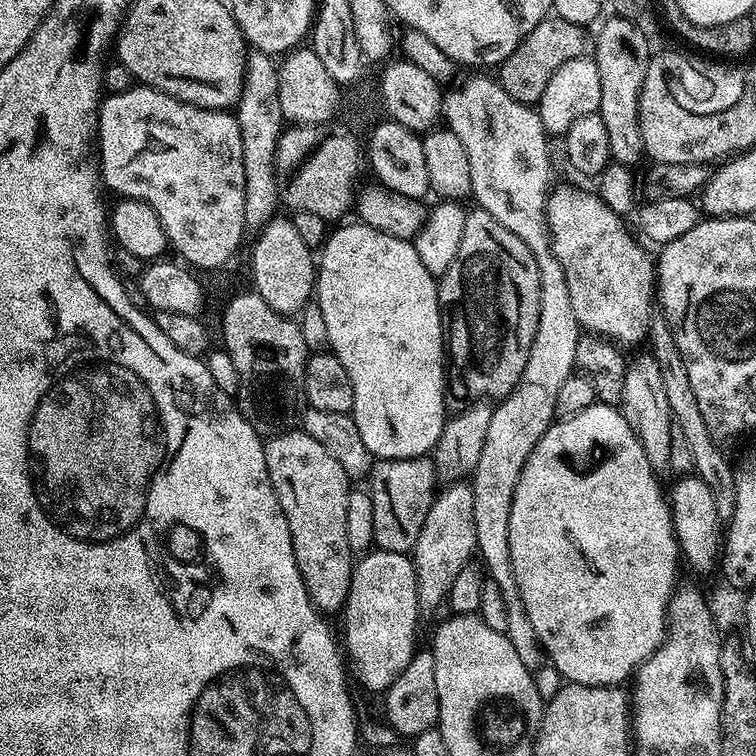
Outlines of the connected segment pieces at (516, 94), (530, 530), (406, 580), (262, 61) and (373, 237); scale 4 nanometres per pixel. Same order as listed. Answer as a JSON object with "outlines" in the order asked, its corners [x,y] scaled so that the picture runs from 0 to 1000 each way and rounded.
{"outlines":[[[[734,19],[720,22],[690,56],[685,56],[681,66],[659,86],[659,104],[661,112],[685,135],[700,140],[713,139],[717,130],[717,119],[722,119],[722,108],[733,98],[733,93],[739,93],[747,82],[754,82],[754,77],[765,77],[774,73],[780,63],[780,42],[771,32],[749,29],[749,24]]],[[[792,532],[783,534],[770,548],[737,554],[717,574],[712,590],[701,601],[685,643],[680,648],[680,669],[675,669],[675,743],[680,749],[680,765],[685,770],[685,786],[696,800],[696,812],[712,839],[714,856],[724,872],[741,888],[747,901],[779,907],[820,907],[825,898],[835,896],[848,880],[872,858],[881,843],[881,821],[885,803],[892,792],[894,750],[902,746],[902,721],[897,713],[894,689],[889,687],[889,668],[885,657],[873,647],[869,620],[864,618],[849,585],[841,578],[841,567],[828,558],[819,538]]],[[[488,729],[470,742],[459,796],[452,807],[455,815],[455,857],[471,886],[475,902],[495,915],[512,914],[549,865],[553,812],[558,810],[554,792],[549,742],[532,730]]],[[[329,67],[323,79],[320,124],[310,139],[315,172],[320,172],[320,212],[325,220],[325,298],[335,304],[348,302],[361,290],[370,270],[370,253],[365,245],[365,194],[378,160],[368,130],[369,97],[366,81],[356,70]]],[[[475,294],[467,296],[451,295],[450,303],[440,306],[429,320],[429,327],[421,339],[421,358],[415,394],[426,405],[426,417],[431,419],[437,447],[434,460],[458,484],[458,495],[463,495],[463,505],[468,511],[468,537],[464,549],[472,560],[474,570],[483,586],[484,595],[493,604],[504,608],[530,608],[549,603],[566,603],[582,583],[587,569],[590,544],[587,545],[587,513],[590,519],[590,430],[582,411],[582,382],[578,366],[563,357],[558,341],[553,341],[553,331],[545,317],[528,317],[516,310],[505,310],[505,304],[495,304]]]]}

